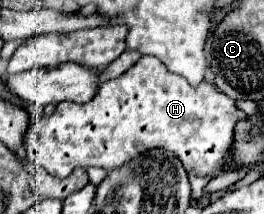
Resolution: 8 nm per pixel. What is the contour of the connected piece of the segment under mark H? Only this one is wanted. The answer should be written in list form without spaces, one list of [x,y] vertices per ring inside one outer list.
[[[142,56],[122,76],[102,82],[90,102],[62,102],[50,118],[42,118],[32,124],[28,130],[26,150],[28,160],[38,162],[42,168],[46,168],[52,176],[58,178],[70,176],[76,168],[90,166],[98,166],[106,172],[112,172],[122,164],[128,164],[138,156],[144,156],[146,152],[158,148],[174,152],[182,160],[186,172],[216,178],[224,172],[234,170],[234,166],[230,166],[230,162],[234,160],[234,128],[244,118],[246,114],[236,106],[236,100],[224,94],[222,90],[214,88],[214,84],[202,82],[198,88],[194,88],[184,76],[170,72],[156,56]]]

